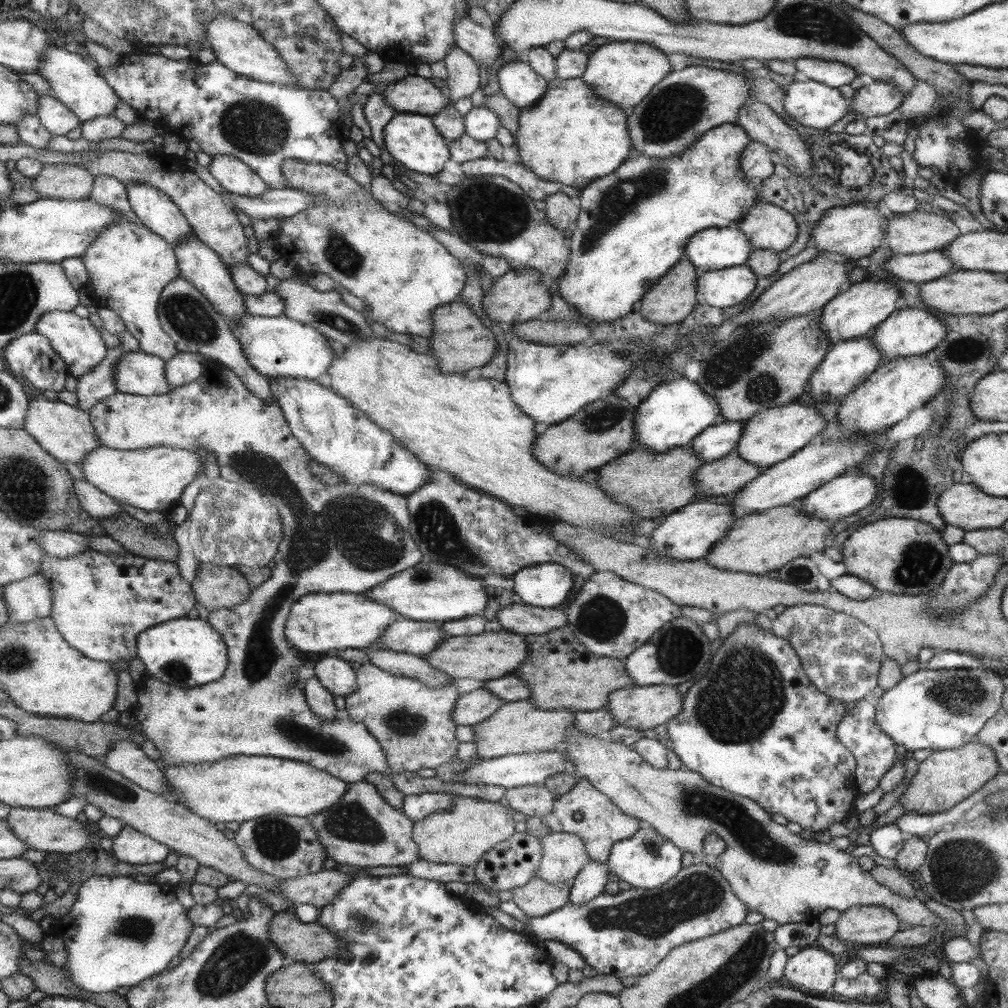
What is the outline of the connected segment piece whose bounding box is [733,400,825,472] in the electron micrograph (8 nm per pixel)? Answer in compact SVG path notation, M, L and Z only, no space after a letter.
M794 400L779 407L764 409L754 416L750 416L750 420L744 422L733 452L737 452L742 460L755 466L761 472L777 463L782 463L783 460L790 459L795 452L806 447L811 439L819 436L824 428L825 420L816 409L801 406Z

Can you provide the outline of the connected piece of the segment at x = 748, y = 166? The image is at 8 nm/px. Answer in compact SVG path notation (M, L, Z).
M749 140L739 156L739 171L743 172L743 177L748 181L752 178L763 181L773 174L774 159L767 145Z

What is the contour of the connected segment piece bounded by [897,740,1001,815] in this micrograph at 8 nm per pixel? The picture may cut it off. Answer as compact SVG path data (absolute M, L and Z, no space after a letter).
M977 740L953 750L934 751L919 762L917 771L897 801L903 805L905 813L931 815L946 811L953 804L979 790L1000 769L991 747L977 743Z

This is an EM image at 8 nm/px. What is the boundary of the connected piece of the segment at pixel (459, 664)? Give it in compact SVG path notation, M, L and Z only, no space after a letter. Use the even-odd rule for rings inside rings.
M483 631L481 634L451 636L441 640L437 647L422 657L432 668L444 672L451 680L473 678L473 680L495 680L505 675L511 675L525 660L527 660L527 644L523 635L497 631Z

